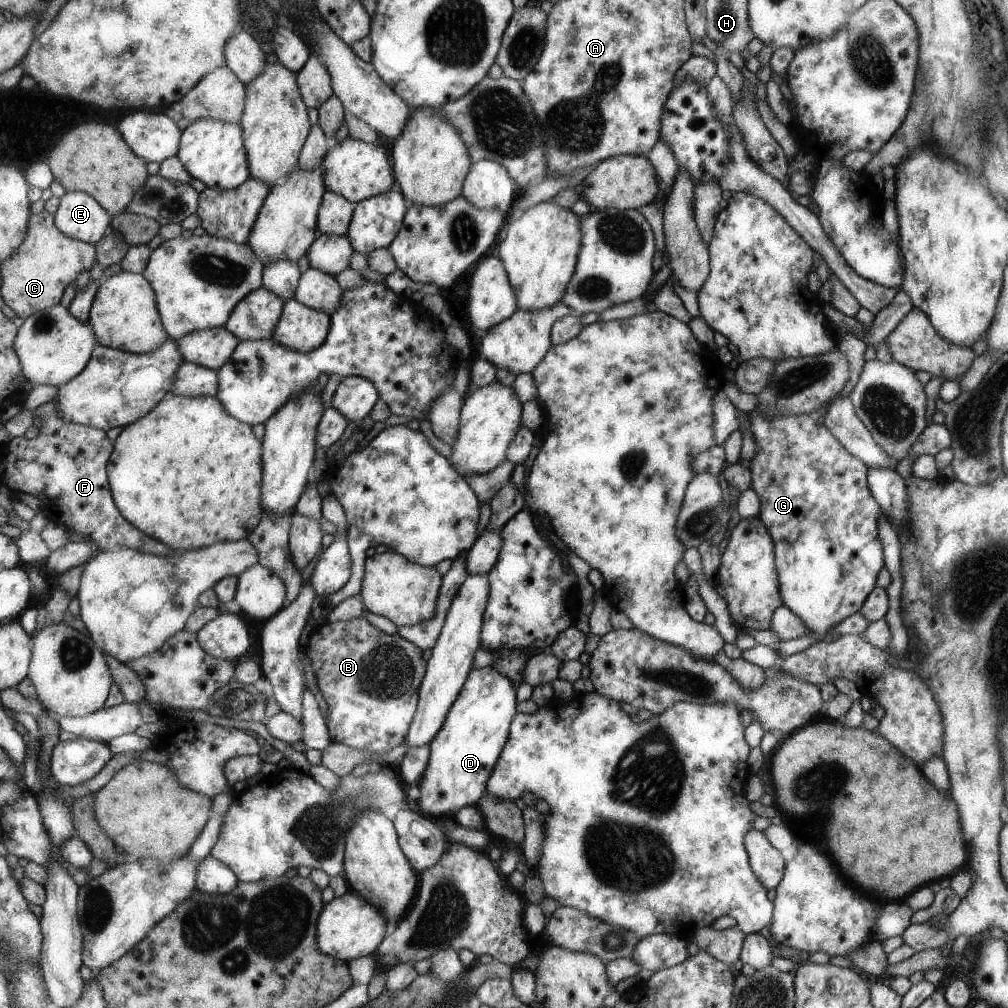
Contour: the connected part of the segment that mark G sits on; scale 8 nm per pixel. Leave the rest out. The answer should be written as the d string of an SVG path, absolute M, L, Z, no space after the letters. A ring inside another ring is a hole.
M753 410L749 413L750 430L756 445L756 454L747 462L751 474L751 487L759 498L761 509L759 510L759 521L765 526L771 539L775 540L775 565L778 568L779 593L781 594L782 604L796 617L801 620L803 627L806 629L803 635L812 635L821 638L825 632L829 632L836 625L839 625L844 619L850 615L857 613L864 604L867 596L874 591L878 573L882 570L883 554L881 554L881 544L877 540L877 526L875 526L875 518L882 514L881 508L871 497L870 490L865 486L865 472L869 472L869 468L865 468L857 458L847 453L843 446L822 426L815 422L813 415L798 416L781 416L781 417L765 417Z

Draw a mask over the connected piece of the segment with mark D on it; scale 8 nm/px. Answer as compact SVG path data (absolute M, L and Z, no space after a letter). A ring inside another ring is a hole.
M491 667L473 669L467 676L466 683L458 698L454 701L448 716L428 748L430 749L426 771L418 783L420 793L417 804L422 815L429 818L452 815L462 807L475 805L486 791L486 781L493 774L495 764L498 763L506 741L509 739L510 723L516 710L516 689L507 676L498 673Z

